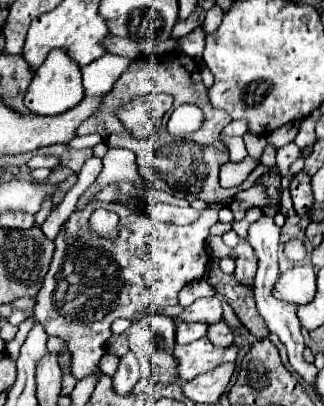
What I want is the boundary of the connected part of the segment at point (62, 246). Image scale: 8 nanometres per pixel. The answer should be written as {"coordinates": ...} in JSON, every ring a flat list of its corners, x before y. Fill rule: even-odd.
{"coordinates":[[90,202,86,204,84,210,72,212,72,216,64,222,64,226,60,228,54,240,54,246,56,246,54,258,44,278,44,286,38,292,34,318,44,326,44,330,50,336,66,338,68,348,72,350,72,374,78,380,96,372,100,358,106,354,104,344,112,336,110,326,114,320,126,318,130,322,136,322,142,316,150,316,152,312,158,314,166,306,176,306,180,290,186,284,206,276,210,266,206,238,208,238,210,226,216,222,218,222,218,212,204,210,196,222,188,226,176,226,176,224,152,220,144,212,134,212,120,202],[98,208,116,212,120,216,116,238,102,238,98,232,88,228,90,216]]}

